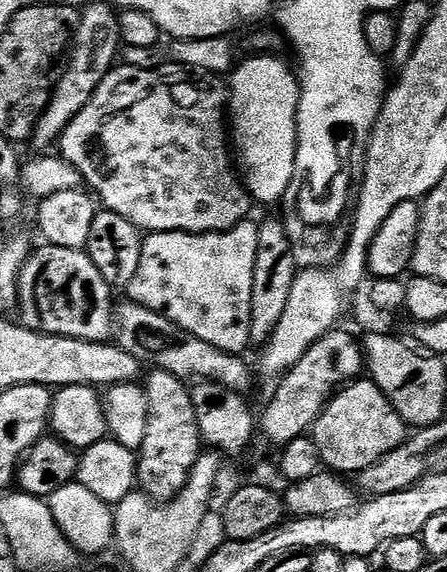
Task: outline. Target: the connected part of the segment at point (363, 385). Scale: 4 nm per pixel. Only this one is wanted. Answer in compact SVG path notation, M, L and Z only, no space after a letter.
M371 380L348 383L337 391L315 420L311 431L322 463L341 476L356 476L405 443L407 427L395 408Z

